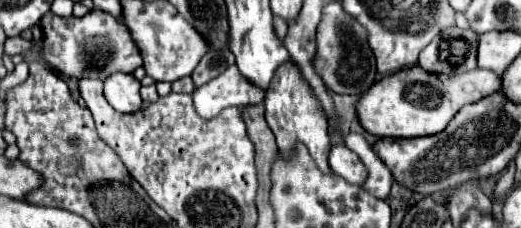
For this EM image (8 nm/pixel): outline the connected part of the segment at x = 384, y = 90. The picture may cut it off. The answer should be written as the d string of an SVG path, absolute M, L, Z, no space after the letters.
M411 66L407 70L399 70L391 76L385 76L381 82L373 84L367 94L361 96L357 104L357 116L361 126L375 136L387 138L413 138L413 136L429 136L443 132L449 120L459 112L463 104L473 104L475 100L501 90L501 76L493 70L475 68L467 74L447 76L447 74L431 74L421 66Z

